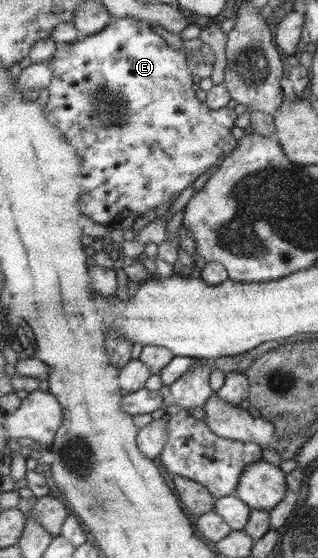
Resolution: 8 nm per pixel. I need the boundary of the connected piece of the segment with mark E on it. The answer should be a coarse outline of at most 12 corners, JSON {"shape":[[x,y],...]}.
{"shape":[[112,18],[57,47],[44,108],[112,227],[214,170],[234,109]]}

